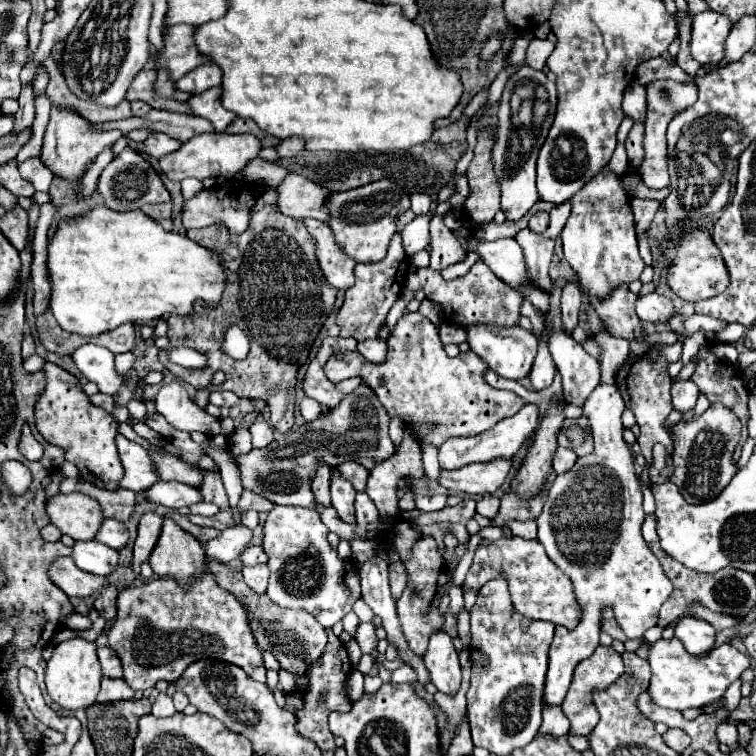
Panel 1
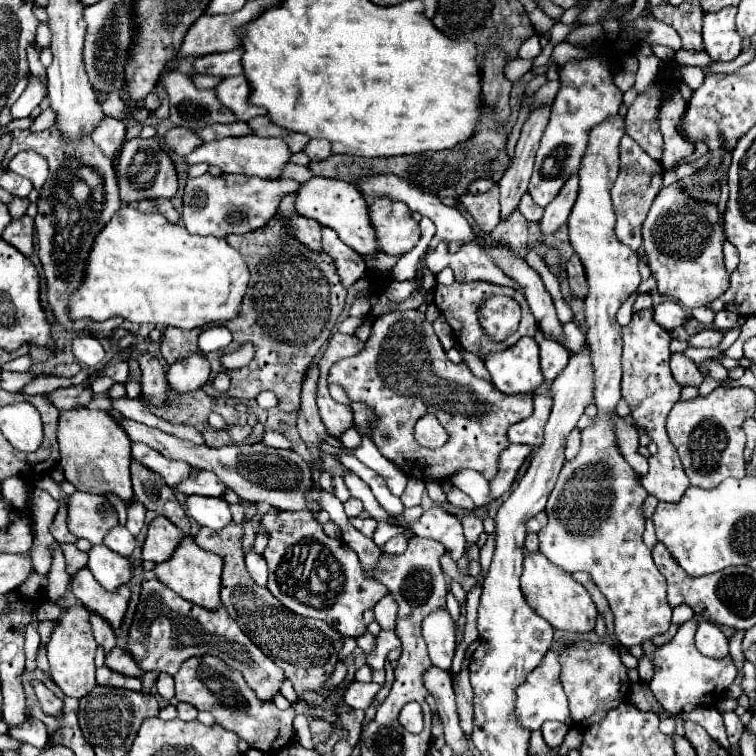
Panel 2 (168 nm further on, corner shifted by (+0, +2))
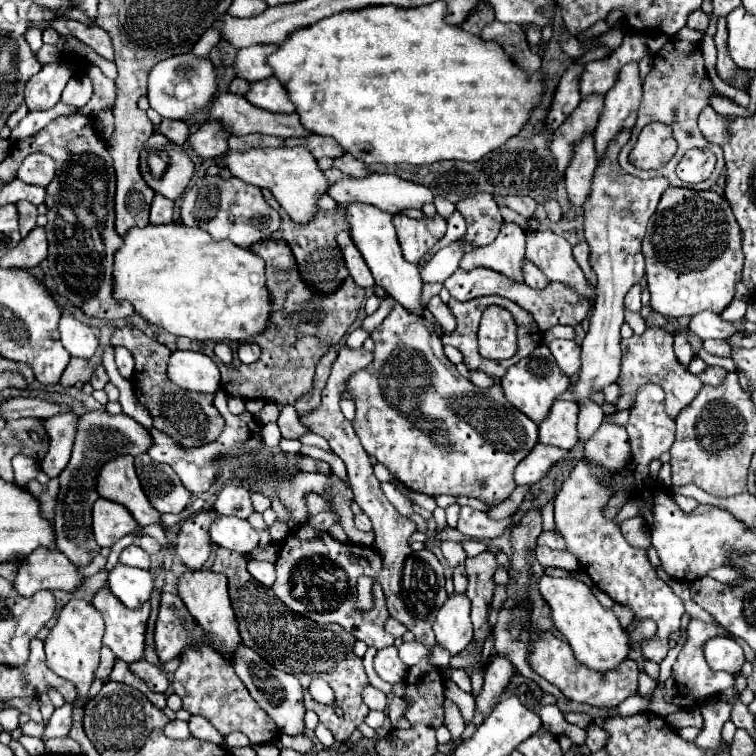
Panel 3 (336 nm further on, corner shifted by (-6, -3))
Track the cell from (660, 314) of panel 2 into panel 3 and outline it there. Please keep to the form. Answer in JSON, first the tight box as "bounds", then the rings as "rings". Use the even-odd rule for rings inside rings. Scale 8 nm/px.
{"bounds":[688,312,738,340],"rings":[[[700,312],[700,314],[692,316],[688,330],[692,334],[700,336],[702,340],[708,340],[708,338],[726,340],[726,338],[732,338],[738,332],[732,322],[722,320],[720,314],[714,314],[714,312]]]}

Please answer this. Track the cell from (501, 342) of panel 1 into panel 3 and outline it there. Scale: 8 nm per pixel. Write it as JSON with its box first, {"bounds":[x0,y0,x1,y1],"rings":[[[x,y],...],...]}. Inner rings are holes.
{"bounds":[502,344,572,424],"rings":[[[540,344],[530,356],[526,356],[518,364],[514,364],[502,378],[502,390],[508,398],[508,402],[512,406],[516,406],[520,412],[524,412],[536,424],[540,424],[548,416],[554,400],[558,400],[566,390],[570,390],[570,384],[572,384],[570,376],[566,376],[558,366],[554,366],[554,362],[556,360],[554,360],[552,352],[548,350],[548,346]]]}

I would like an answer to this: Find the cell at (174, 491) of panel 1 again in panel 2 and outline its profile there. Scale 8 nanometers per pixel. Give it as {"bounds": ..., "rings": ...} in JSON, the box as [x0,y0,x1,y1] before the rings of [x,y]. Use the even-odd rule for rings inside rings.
{"bounds":[184,495,232,531],"rings":[[[186,495],[184,505],[192,519],[214,531],[222,529],[226,523],[232,521],[228,503],[224,499],[212,499],[206,495]]]}

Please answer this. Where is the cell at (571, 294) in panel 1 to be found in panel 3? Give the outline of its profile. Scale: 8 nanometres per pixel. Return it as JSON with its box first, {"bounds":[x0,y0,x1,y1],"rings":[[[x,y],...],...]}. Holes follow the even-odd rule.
{"bounds":[574,240,596,286],"rings":[[[582,240],[582,242],[578,242],[578,244],[574,246],[574,260],[576,260],[576,262],[578,262],[578,266],[582,268],[582,272],[584,272],[586,280],[588,280],[592,286],[596,286],[594,270],[592,270],[592,268],[590,268],[590,264],[588,264],[588,254],[590,254],[590,248],[588,248],[586,240]]]}

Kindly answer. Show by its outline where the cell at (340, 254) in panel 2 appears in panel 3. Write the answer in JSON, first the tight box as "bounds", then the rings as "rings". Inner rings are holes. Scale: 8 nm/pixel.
{"bounds":[338,232,374,288],"rings":[[[340,232],[338,234],[338,244],[342,248],[346,266],[350,270],[350,276],[354,278],[354,282],[362,288],[370,288],[374,286],[374,278],[370,274],[370,270],[366,268],[366,262],[362,260],[362,254],[358,252],[358,248],[354,248],[354,240],[350,240],[348,232]]]}

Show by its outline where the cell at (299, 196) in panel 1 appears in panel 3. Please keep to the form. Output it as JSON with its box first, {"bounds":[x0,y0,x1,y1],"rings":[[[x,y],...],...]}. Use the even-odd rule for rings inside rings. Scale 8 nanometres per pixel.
{"bounds":[346,202,426,316],"rings":[[[352,202],[352,204],[346,204],[346,208],[348,208],[346,220],[350,224],[352,240],[358,246],[358,250],[362,252],[362,256],[364,256],[364,260],[376,280],[376,286],[384,288],[388,292],[388,296],[398,300],[408,312],[424,316],[426,304],[422,302],[422,278],[420,278],[418,266],[406,262],[406,258],[402,256],[402,248],[398,244],[392,216],[388,212],[382,212],[374,206],[370,206],[370,204]]]}

